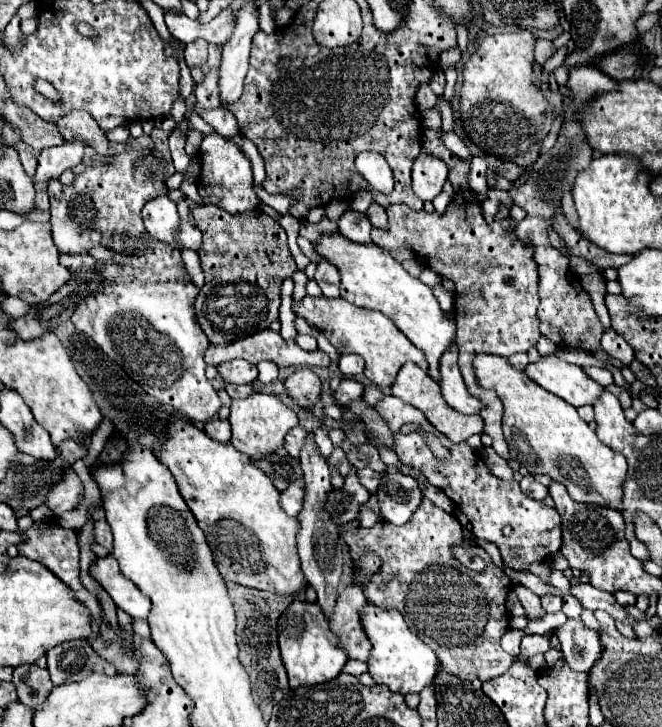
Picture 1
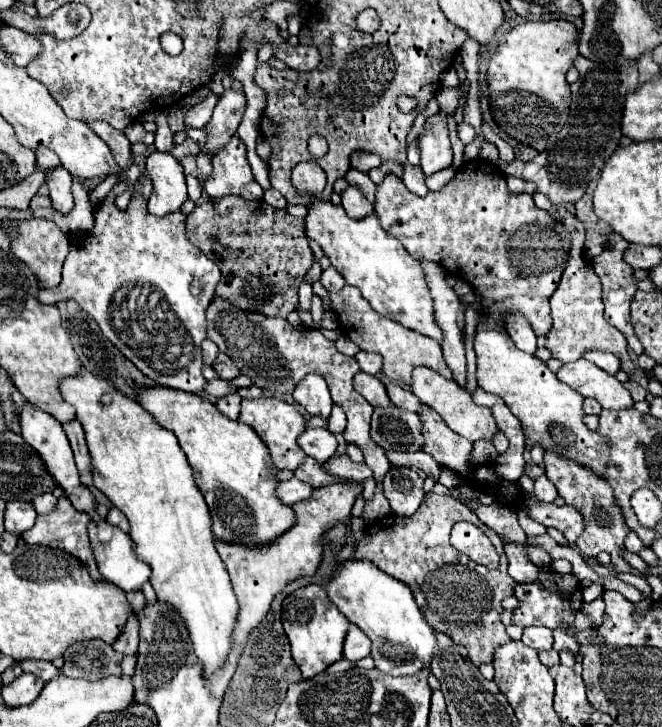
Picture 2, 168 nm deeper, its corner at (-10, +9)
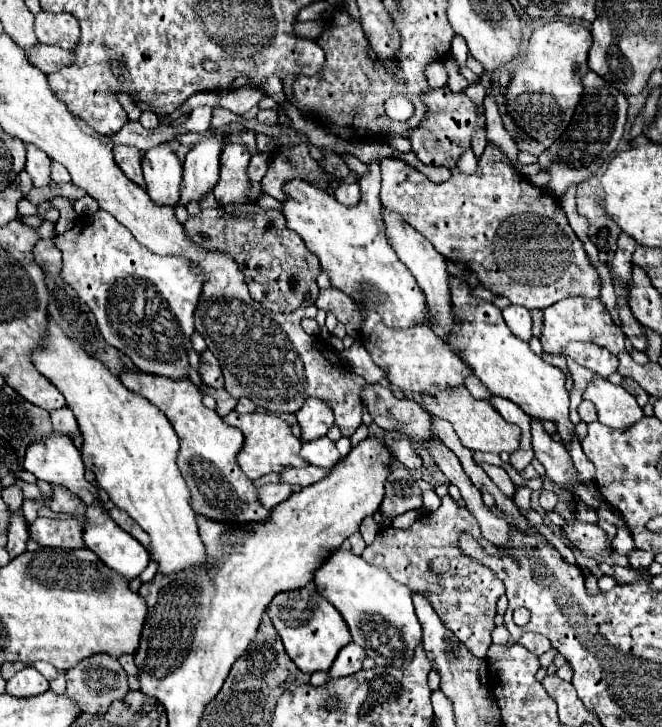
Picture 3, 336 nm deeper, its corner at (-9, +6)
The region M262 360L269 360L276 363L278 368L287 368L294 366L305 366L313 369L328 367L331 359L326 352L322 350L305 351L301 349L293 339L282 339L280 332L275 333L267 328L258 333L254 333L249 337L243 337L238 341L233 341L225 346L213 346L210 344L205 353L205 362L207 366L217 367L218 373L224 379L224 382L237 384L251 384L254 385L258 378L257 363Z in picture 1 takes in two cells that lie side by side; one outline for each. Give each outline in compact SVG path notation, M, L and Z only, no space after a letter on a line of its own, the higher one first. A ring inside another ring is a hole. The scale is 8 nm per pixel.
M267 328L262 331L258 331L258 333L254 333L249 337L243 337L238 339L238 341L233 341L229 345L225 346L213 346L210 344L208 350L205 353L205 362L207 366L211 367L219 367L223 363L233 361L233 359L245 359L245 361L249 361L249 363L253 363L257 365L259 361L269 360L271 362L276 363L278 368L287 368L294 366L305 366L313 369L322 367L328 367L331 363L331 359L328 357L326 352L322 350L315 351L305 351L305 349L301 349L293 339L282 339L280 336L280 332L275 333L271 329Z
M233 359L233 361L223 363L217 369L227 384L254 385L259 374L257 366L253 363L249 363L249 361L245 361L245 359Z

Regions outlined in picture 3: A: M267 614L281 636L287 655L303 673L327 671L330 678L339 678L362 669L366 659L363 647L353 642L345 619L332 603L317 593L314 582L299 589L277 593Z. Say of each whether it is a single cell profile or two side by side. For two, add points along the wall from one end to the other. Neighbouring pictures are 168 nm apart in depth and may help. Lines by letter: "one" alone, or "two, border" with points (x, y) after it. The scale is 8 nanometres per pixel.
A: two, border (351, 639), (335, 656), (332, 665), (328, 669), (329, 671)

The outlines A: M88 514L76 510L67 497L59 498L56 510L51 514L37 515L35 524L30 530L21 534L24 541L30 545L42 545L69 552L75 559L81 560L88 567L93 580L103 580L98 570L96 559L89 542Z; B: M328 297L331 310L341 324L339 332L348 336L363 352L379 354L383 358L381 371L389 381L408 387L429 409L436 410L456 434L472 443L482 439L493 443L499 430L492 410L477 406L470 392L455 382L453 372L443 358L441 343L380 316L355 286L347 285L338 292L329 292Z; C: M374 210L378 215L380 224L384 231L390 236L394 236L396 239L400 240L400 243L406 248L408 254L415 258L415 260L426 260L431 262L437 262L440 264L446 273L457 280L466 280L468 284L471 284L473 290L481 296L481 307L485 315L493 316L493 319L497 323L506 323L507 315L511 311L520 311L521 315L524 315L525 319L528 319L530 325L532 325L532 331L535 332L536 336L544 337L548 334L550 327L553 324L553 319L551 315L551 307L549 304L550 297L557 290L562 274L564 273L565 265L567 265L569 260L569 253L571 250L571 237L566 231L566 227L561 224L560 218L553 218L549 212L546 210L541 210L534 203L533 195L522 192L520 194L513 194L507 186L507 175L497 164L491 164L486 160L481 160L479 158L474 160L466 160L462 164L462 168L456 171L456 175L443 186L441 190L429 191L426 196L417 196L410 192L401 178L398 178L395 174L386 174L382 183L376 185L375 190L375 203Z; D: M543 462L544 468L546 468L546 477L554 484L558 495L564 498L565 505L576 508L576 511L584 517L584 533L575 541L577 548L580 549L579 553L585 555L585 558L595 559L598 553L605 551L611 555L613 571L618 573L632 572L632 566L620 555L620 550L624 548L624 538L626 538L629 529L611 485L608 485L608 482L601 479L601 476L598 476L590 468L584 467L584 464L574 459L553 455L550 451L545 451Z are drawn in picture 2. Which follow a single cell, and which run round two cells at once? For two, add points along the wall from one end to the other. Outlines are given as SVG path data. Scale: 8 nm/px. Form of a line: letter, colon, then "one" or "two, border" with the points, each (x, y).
A: one
B: two, border (453, 379), (422, 365), (411, 372), (411, 384), (408, 387)
C: one
D: one

